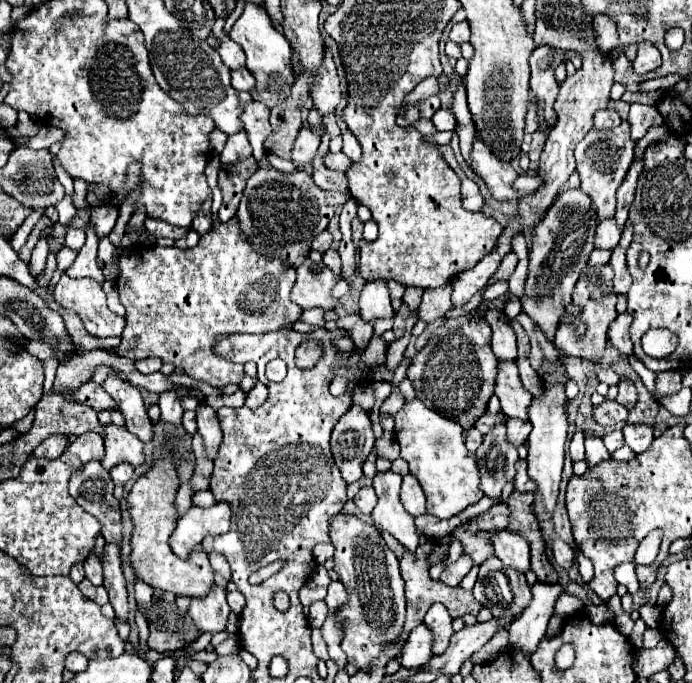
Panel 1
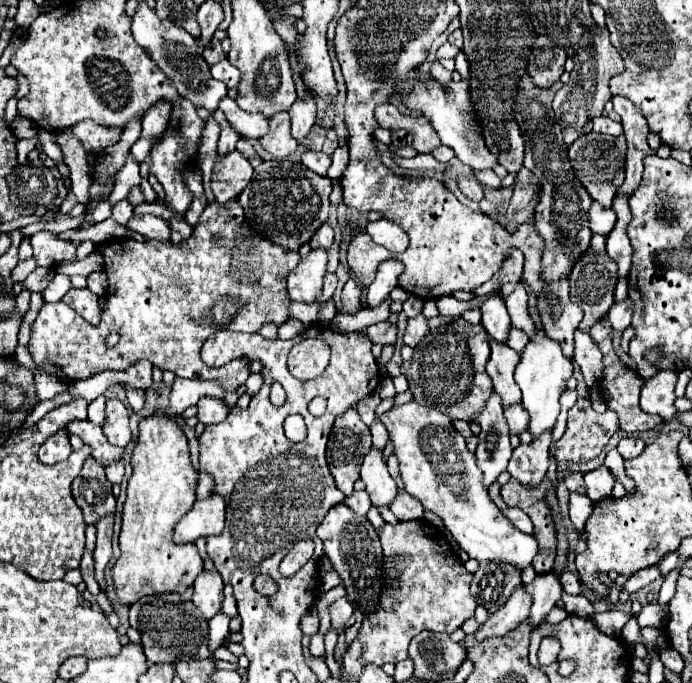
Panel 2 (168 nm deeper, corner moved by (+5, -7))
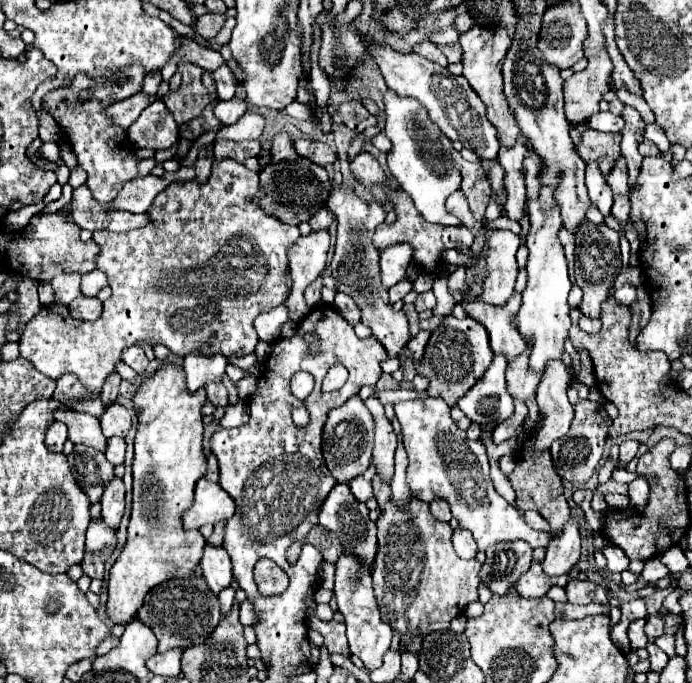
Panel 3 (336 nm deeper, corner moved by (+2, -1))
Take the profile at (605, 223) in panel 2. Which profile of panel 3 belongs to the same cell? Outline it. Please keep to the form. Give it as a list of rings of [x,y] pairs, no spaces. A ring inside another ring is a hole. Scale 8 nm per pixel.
[[[598,164],[586,166],[586,188],[588,188],[588,196],[590,196],[592,204],[598,206],[602,216],[608,216],[610,208],[612,208],[612,192],[610,192],[610,186],[606,184],[602,172],[598,172]]]

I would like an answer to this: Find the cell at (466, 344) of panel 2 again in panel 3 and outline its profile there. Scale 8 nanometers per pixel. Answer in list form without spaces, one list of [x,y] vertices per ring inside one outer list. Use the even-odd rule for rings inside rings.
[[[446,316],[442,324],[432,332],[424,348],[424,356],[422,360],[414,362],[414,368],[420,376],[426,376],[430,380],[430,386],[426,390],[428,396],[438,396],[448,406],[456,406],[458,400],[472,388],[472,384],[482,378],[492,358],[494,354],[488,346],[488,332],[480,322],[474,318],[458,320],[454,316]]]

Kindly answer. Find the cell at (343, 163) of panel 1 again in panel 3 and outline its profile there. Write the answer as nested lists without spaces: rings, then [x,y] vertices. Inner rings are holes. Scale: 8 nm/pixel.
[[[294,140],[294,148],[296,148],[296,152],[300,154],[300,156],[304,156],[304,158],[308,158],[308,160],[312,160],[314,164],[320,164],[320,166],[330,166],[330,164],[334,164],[334,160],[336,160],[336,154],[334,154],[334,150],[328,146],[328,144],[324,144],[324,142],[320,142],[320,140]]]

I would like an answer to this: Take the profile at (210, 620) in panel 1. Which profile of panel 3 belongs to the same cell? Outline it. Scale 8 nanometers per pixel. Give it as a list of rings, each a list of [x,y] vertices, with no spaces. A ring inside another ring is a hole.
[[[206,544],[200,566],[202,566],[206,584],[212,594],[220,594],[220,590],[230,586],[232,566],[230,566],[230,558],[224,548],[214,548],[214,546]]]

